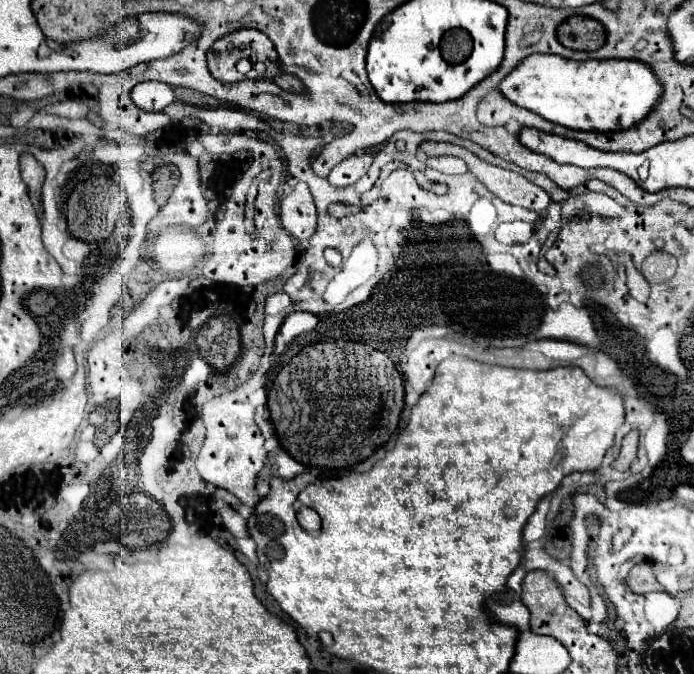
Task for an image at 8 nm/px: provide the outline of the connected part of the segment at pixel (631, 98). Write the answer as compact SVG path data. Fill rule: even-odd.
M534 53L520 61L514 71L504 77L498 91L514 105L560 123L570 129L588 131L620 131L642 121L660 99L660 81L640 61L608 59L608 61L572 61L560 55Z

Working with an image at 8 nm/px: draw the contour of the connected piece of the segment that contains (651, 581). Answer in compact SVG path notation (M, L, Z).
M642 563L642 565L634 565L626 577L626 585L634 591L634 593L652 593L652 591L662 591L660 583L654 577L654 571L650 565Z

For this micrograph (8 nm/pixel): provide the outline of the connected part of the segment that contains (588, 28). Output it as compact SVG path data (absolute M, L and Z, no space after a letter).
M574 15L564 19L556 29L556 37L564 47L578 51L594 51L602 47L606 41L602 25L596 23L596 19L584 15Z

